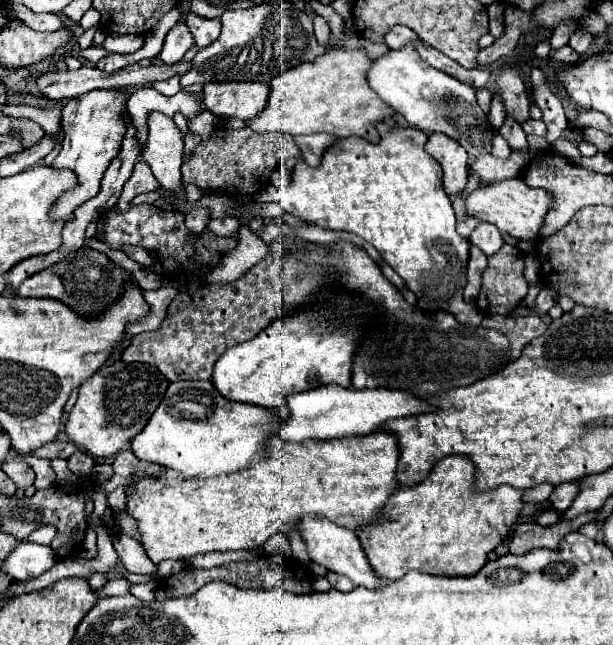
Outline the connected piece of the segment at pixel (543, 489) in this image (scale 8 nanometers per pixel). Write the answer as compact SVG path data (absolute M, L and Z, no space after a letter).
M539 484L539 486L531 488L531 490L527 490L523 500L525 502L543 502L543 500L547 500L551 496L551 492L553 492L551 484Z

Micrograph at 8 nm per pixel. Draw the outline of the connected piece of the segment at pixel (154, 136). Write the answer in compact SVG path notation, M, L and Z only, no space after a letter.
M159 112L149 116L149 140L143 160L151 166L161 188L177 198L183 192L181 176L181 156L183 156L183 136L175 122Z

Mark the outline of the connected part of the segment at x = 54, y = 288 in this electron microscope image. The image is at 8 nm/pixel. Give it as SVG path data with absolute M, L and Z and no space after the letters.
M79 256L79 258L65 258L51 268L45 268L27 280L21 282L17 288L19 296L37 296L37 298L55 298L71 306L79 314L99 314L105 306L109 306L123 290L123 282L131 280L131 276L117 266L113 260L105 256L101 258L89 258L89 256Z

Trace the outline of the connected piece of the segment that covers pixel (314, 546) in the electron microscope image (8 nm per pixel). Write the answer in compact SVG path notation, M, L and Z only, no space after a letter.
M311 514L311 516L305 516L301 520L301 536L303 536L305 544L307 544L307 550L309 550L309 556L311 556L313 562L325 566L331 572L347 576L355 586L365 586L369 590L377 590L377 588L385 586L385 582L371 568L355 530L341 528L341 526L337 526L335 522L331 522L325 516Z

